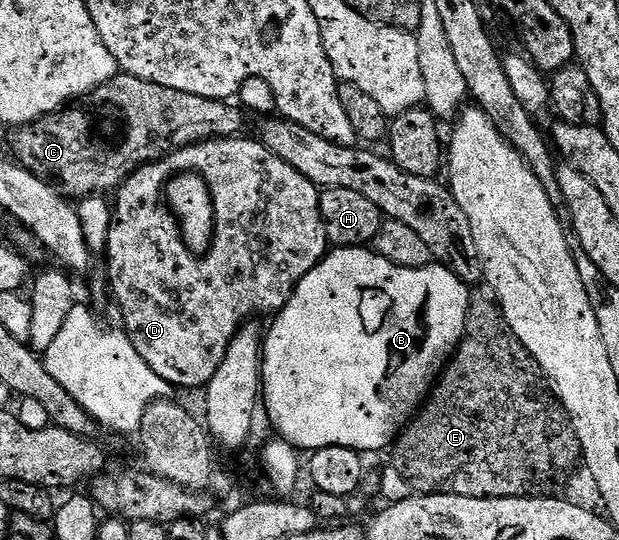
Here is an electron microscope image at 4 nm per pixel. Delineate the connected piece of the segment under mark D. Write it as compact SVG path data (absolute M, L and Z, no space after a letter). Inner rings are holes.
M237 136L234 138L209 138L207 142L193 142L187 146L181 146L180 149L167 154L165 158L159 158L157 162L151 162L145 166L139 166L131 176L115 191L114 205L112 206L112 223L110 224L110 236L108 237L108 248L106 259L108 258L108 274L106 273L106 282L110 287L110 294L116 297L116 302L120 305L120 318L122 329L127 334L130 344L146 360L150 369L160 377L163 382L168 383L169 387L185 386L192 390L195 386L199 388L207 387L209 380L218 372L218 364L222 362L222 356L226 354L226 348L230 340L234 338L237 330L245 325L255 314L275 315L290 300L290 296L296 290L298 285L307 274L311 272L316 265L329 253L330 243L324 235L324 225L320 215L320 196L321 191L302 172L290 168L286 160L274 156L255 137ZM191 172L200 175L205 184L208 185L208 191L214 204L216 213L216 235L212 238L212 246L208 253L197 257L196 270L172 270L172 234L174 238L174 222L170 217L170 211L166 205L166 187L169 178L181 173Z

